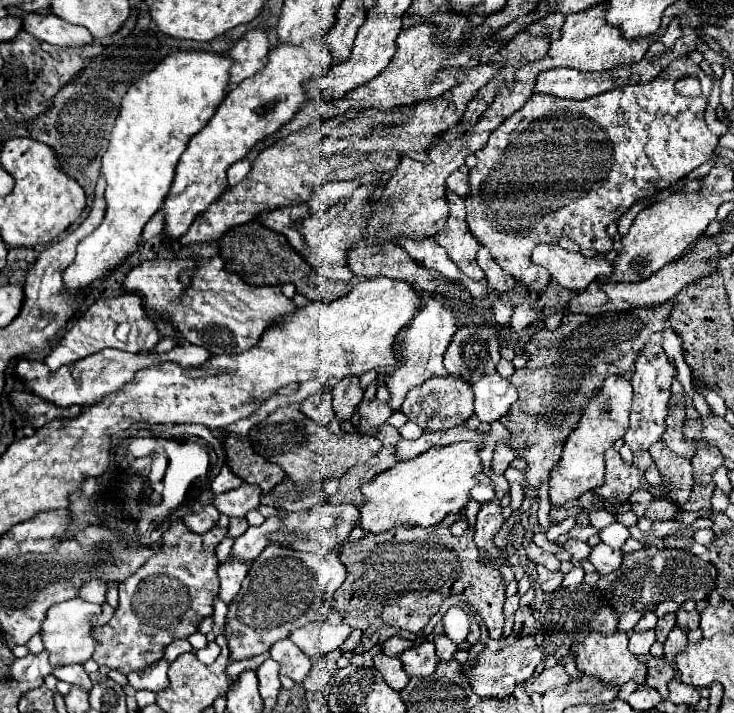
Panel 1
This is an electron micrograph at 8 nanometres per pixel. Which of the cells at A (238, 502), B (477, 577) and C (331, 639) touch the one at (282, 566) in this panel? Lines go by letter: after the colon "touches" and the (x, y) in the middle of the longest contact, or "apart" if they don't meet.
A: apart
B: touches (344, 578)
C: touches (296, 628)

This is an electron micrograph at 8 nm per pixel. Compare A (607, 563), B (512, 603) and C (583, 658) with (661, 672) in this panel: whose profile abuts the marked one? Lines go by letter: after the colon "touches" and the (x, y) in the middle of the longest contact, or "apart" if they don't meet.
A: apart
B: apart
C: touches (646, 669)

